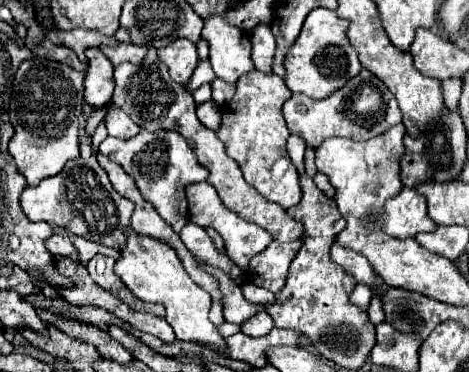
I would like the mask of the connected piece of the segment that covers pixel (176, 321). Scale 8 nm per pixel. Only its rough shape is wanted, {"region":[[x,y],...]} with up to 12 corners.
{"region":[[127,229],[115,273],[177,339],[223,337],[175,249]]}

